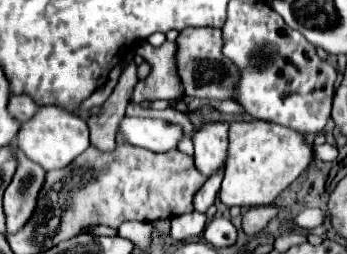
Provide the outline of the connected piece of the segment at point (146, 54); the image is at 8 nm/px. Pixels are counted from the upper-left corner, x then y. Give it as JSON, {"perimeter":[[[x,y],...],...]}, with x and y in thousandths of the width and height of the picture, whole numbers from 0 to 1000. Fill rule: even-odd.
{"perimeter":[[[406,157],[389,181],[389,213],[412,220],[435,283],[418,315],[395,323],[378,362],[378,402],[441,402],[441,394],[510,394],[533,370],[522,307],[510,291],[510,173],[476,165],[458,189],[429,181],[424,157]]]}

